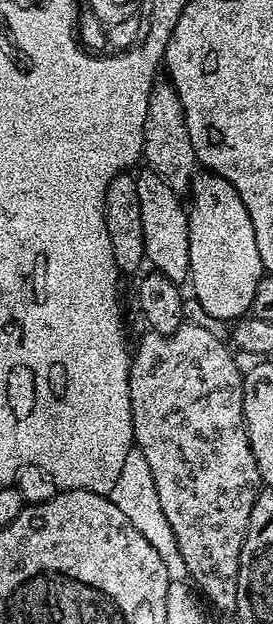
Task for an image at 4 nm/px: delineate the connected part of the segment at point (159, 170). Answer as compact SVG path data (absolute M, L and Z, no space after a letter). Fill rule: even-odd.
M159 82L152 87L149 98L149 110L145 114L143 131L143 155L146 167L169 186L179 197L183 198L191 191L191 183L197 171L197 161L193 142L189 142L189 126L185 126L185 110L181 98L170 82Z

